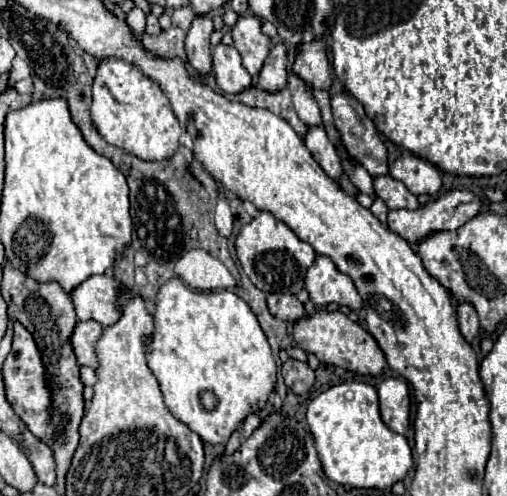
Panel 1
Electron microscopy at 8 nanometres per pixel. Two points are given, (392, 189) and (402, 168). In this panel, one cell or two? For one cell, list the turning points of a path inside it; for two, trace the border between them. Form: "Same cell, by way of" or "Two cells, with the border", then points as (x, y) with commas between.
Two cells, with the border (389, 175), (394, 180), (403, 182), (406, 188), (418, 197)

